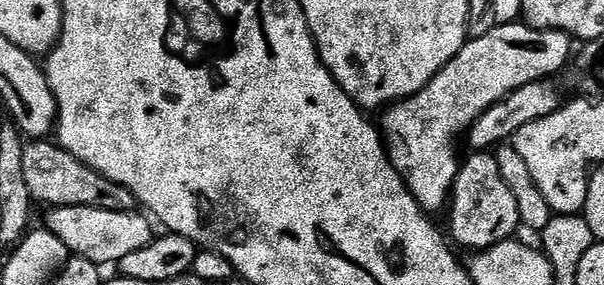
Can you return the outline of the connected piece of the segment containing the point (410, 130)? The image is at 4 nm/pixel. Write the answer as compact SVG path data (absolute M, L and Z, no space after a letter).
M525 22L505 24L483 36L467 39L464 47L414 96L399 100L381 113L380 132L384 137L386 152L394 169L402 175L402 181L416 198L423 212L435 214L447 207L454 180L458 176L460 155L454 149L458 135L465 133L483 116L492 105L500 102L508 94L520 90L520 86L535 84L537 80L554 78L558 71L571 62L571 37L565 32L542 32L538 28L530 28Z

